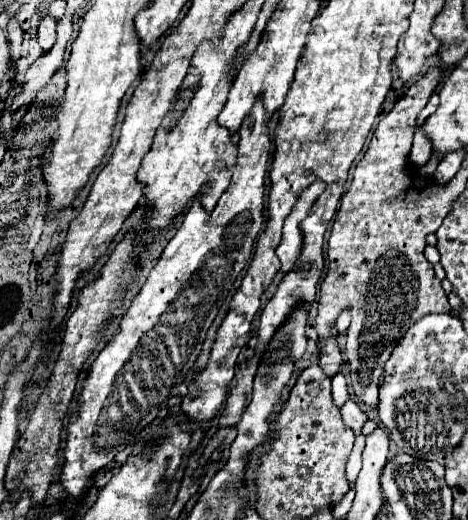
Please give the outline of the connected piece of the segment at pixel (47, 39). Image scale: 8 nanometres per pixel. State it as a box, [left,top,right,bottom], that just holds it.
[39,16,57,52]

